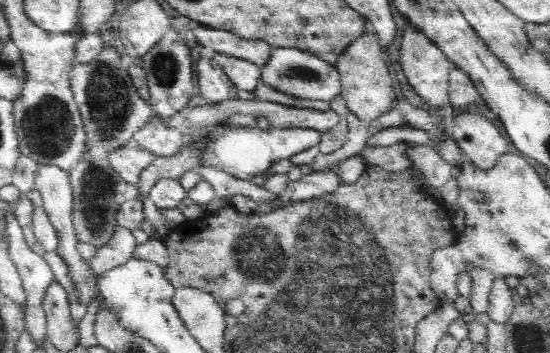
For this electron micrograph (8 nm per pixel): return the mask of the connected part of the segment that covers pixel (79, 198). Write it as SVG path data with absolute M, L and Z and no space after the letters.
M105 43L91 62L75 63L69 70L69 88L73 91L88 135L88 152L84 161L77 162L68 170L74 196L72 219L78 240L97 248L111 240L118 225L115 214L119 204L133 199L143 201L145 220L155 226L161 238L172 230L168 227L169 220L155 202L142 196L138 185L123 180L107 161L107 154L132 141L135 132L154 114L150 104L138 93L127 69L128 64L113 44Z

